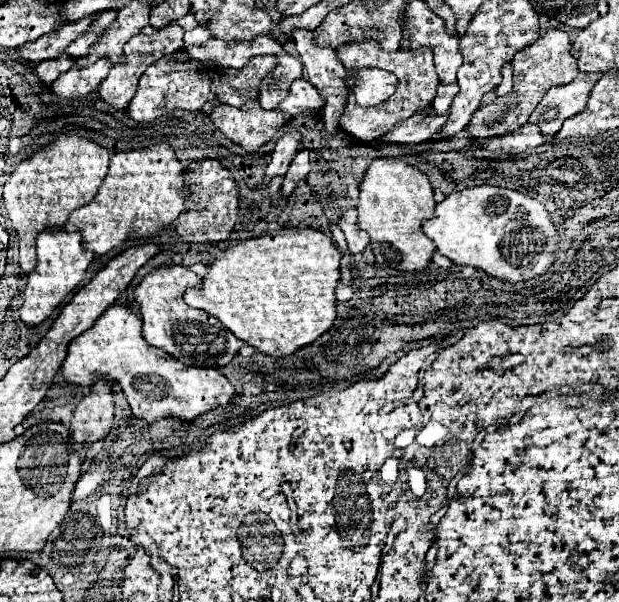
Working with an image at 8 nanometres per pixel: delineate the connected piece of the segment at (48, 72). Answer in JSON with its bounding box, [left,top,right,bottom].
[34,54,72,86]

